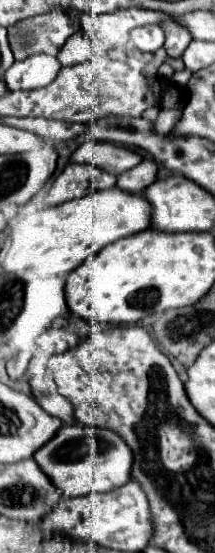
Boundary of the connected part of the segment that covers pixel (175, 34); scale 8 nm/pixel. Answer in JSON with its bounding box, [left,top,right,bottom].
[161,21,191,59]

